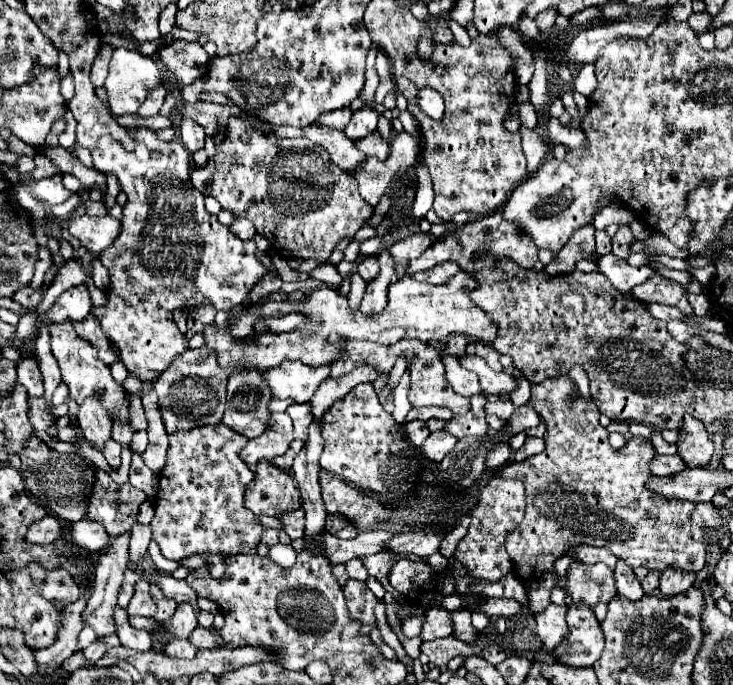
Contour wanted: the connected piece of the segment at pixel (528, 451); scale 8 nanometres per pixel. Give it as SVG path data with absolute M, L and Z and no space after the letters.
M527 436L525 444L513 452L513 460L521 462L521 460L527 460L529 456L535 456L539 454L541 450L545 448L545 440L543 438L535 438L535 436Z

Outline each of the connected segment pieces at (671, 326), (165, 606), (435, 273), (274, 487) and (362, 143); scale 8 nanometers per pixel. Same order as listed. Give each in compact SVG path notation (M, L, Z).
M671 320L671 322L667 324L667 330L669 330L669 334L671 334L677 342L681 342L681 344L687 344L689 338L701 336L701 330L699 330L699 328L691 326L691 324L687 324L687 322L679 322L679 320Z
M151 584L151 596L153 596L153 600L155 600L155 604L157 604L157 612L155 612L155 620L169 620L171 616L173 616L173 610L177 608L177 602L173 602L173 600L169 600L163 592L161 592L161 588L159 586L155 586L155 584Z
M443 262L441 266L435 266L433 270L425 270L425 272L421 272L421 274L419 274L419 276L421 276L419 280L437 286L437 284L445 284L445 282L449 282L449 278L455 276L457 272L461 272L461 268L455 266L455 262Z
M271 462L257 464L255 480L245 490L245 504L257 514L275 516L283 510L301 508L299 490L293 478Z
M373 132L361 140L355 140L355 146L367 154L367 156L375 156L379 160L385 160L389 156L389 140L385 140L379 132Z

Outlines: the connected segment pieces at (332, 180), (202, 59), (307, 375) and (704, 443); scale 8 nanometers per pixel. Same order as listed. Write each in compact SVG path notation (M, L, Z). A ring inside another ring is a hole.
M239 118L229 120L227 136L223 144L217 146L215 158L201 168L194 168L190 181L205 196L213 196L223 210L231 210L235 218L251 220L257 232L269 238L273 248L289 256L299 254L303 248L333 252L341 238L353 236L373 216L371 204L367 204L357 190L357 180L353 176L341 176L341 168L327 160L325 152L307 150L305 156L297 156L295 150L279 150L279 138L263 136L261 130L249 126Z
M173 40L159 50L159 60L175 74L181 86L191 84L199 74L203 74L209 58L211 56L203 50L199 42Z
M283 362L281 366L267 370L263 376L271 386L271 402L269 402L269 410L273 412L285 412L291 404L299 404L299 402L309 402L311 396L315 394L315 390L319 388L319 384L323 380L329 378L331 368L329 366L307 366L303 362Z
M685 414L685 422L679 430L679 442L677 442L677 454L691 464L691 468L709 464L713 456L713 442L709 440L705 426L697 418L691 418Z

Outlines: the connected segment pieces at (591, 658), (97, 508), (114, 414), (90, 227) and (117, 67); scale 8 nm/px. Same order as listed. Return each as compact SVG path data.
M571 604L567 612L569 630L553 650L557 662L571 668L589 668L601 656L603 632L595 614L585 604Z
M89 462L89 468L95 474L95 484L85 518L103 524L107 534L115 538L133 526L139 512L139 504L145 502L147 496L143 490L137 490L129 482L113 482L109 472L101 470L93 462Z
M65 320L61 324L51 324L49 334L51 334L53 356L61 368L61 378L69 386L69 392L75 398L75 402L81 404L85 396L91 396L93 392L99 390L103 394L103 404L111 412L111 418L113 420L121 418L127 422L127 402L125 402L127 392L123 390L121 384L117 384L113 380L109 366L97 358L97 348L93 344L89 344L87 340L83 340L81 336L77 336L77 332L73 330L73 322L69 322L69 320Z
M81 214L75 216L69 226L69 234L81 242L91 252L101 252L113 244L113 240L119 236L121 222L113 216L89 216Z
M115 48L109 64L109 76L105 80L109 94L109 108L115 114L133 114L145 102L147 94L163 82L165 82L165 68L157 60L129 48Z

